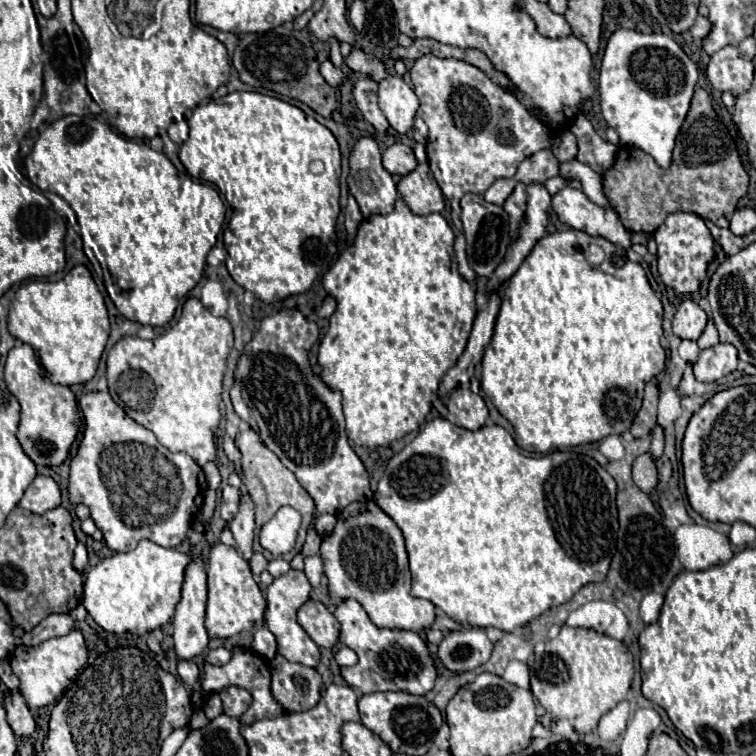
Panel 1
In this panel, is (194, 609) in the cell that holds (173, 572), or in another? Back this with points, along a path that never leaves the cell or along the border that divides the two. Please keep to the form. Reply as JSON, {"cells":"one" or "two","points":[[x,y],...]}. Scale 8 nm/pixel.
{"cells":"two","points":[[171,623],[175,615],[176,605],[178,605],[181,599],[181,590],[184,582],[185,570],[188,566],[188,563],[190,563],[191,561]]}

